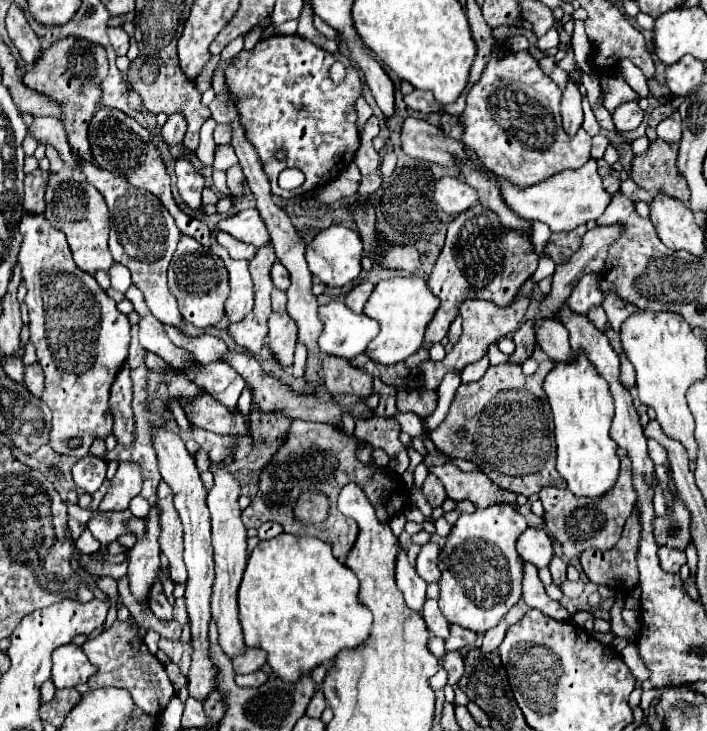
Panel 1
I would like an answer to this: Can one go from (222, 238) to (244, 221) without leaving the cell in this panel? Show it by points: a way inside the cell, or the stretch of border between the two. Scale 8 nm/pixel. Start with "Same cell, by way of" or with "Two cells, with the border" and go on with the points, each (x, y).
Two cells, with the border (220, 231), (226, 232), (228, 235), (231, 235), (233, 238), (236, 238), (241, 242), (252, 244), (253, 246), (256, 246), (258, 249)

